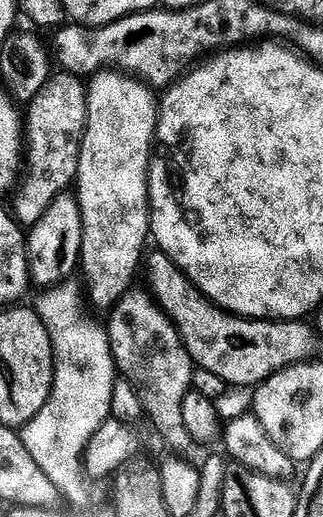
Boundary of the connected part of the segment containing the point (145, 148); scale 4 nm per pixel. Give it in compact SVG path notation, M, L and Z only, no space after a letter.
M101 72L97 75L95 75L95 77L93 77L91 79L91 81L89 81L87 83L87 86L86 86L86 91L88 94L88 103L86 104L86 108L85 108L85 120L84 120L83 133L80 135L80 137L78 139L78 153L77 153L76 159L75 159L75 161L76 161L76 176L74 179L74 197L76 199L76 204L77 204L78 208L80 209L80 241L79 241L80 254L78 257L78 270L79 270L79 266L80 266L81 272L84 273L84 282L86 285L88 285L88 298L89 298L89 300L92 301L93 304L96 305L98 309L104 310L104 312L111 311L112 308L116 305L116 303L121 298L123 298L125 295L127 295L129 293L130 288L128 288L128 285L130 285L132 282L132 276L136 272L136 265L138 265L139 262L141 265L141 262L142 262L142 254L141 254L141 258L140 258L140 252L144 248L144 241L147 243L149 241L149 238L150 238L150 215L148 213L148 168L150 165L150 155L153 153L153 150L154 150L154 131L156 129L156 116L158 113L158 106L157 106L157 103L155 102L154 94L153 94L153 98L152 98L151 92L148 91L147 88L144 86L147 86L147 85L145 85L145 83L143 81L137 80L131 76L127 76L127 75L121 74L119 72Z

